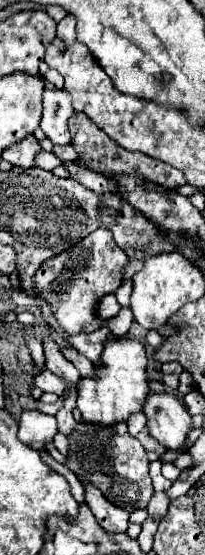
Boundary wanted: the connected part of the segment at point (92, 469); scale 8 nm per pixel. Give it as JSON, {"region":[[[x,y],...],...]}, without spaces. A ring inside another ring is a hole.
{"region":[[[78,422],[72,434],[68,434],[68,460],[66,466],[76,474],[76,478],[84,484],[94,484],[106,500],[110,500],[114,506],[120,506],[128,512],[146,508],[152,496],[152,480],[148,476],[148,456],[142,448],[142,444],[128,434],[128,426],[120,422],[120,426],[106,428],[96,424]],[[88,446],[110,446],[108,452],[102,452],[96,458],[88,458]],[[120,450],[122,450],[122,472],[120,472]]]}

